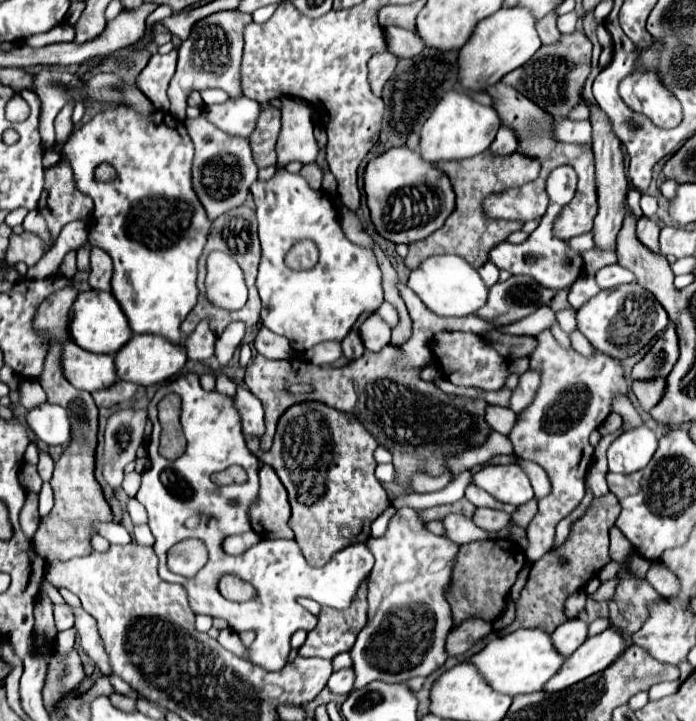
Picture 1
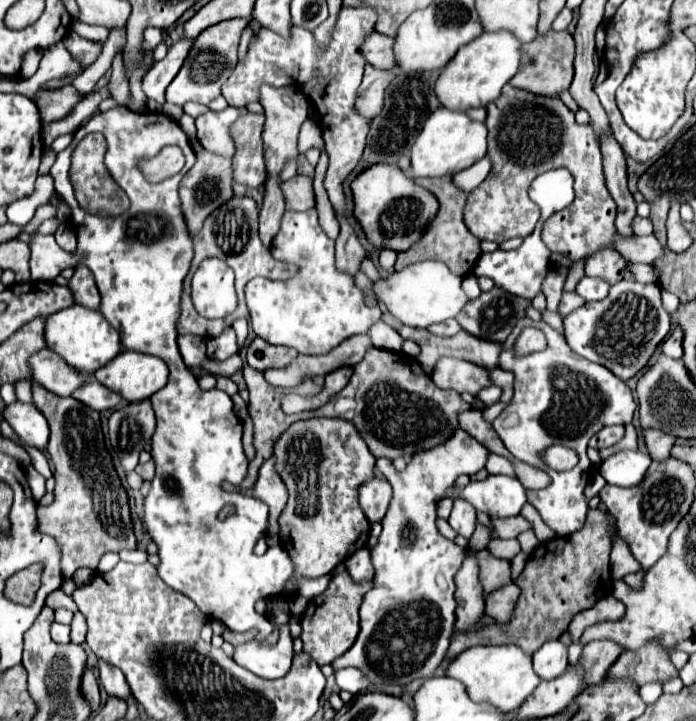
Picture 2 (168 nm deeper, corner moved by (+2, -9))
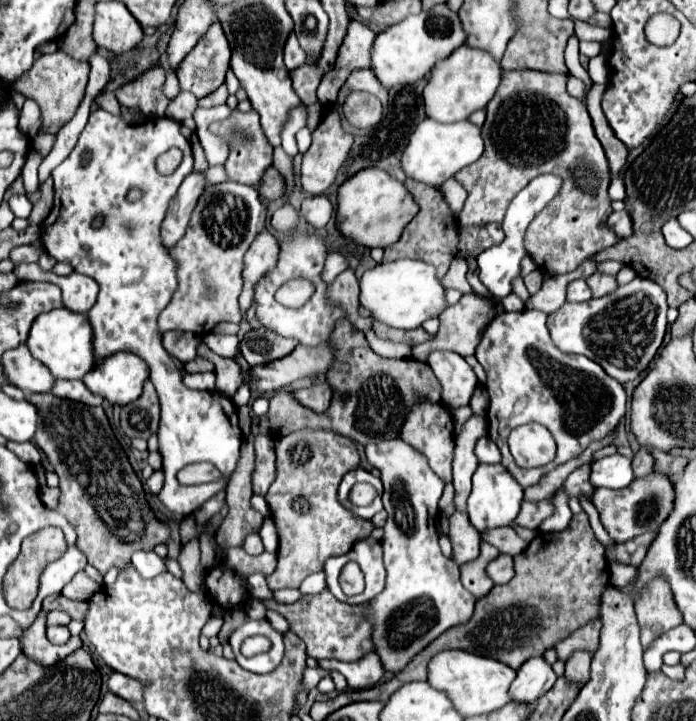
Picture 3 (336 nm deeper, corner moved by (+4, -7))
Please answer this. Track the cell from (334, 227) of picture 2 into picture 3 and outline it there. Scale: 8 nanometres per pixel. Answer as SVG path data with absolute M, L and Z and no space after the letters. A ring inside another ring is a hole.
M329 252L321 277L326 283L331 283L345 269L349 263L340 252Z

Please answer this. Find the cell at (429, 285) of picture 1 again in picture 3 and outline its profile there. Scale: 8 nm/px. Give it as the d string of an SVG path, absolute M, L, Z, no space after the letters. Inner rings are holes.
M395 260L389 264L377 264L369 268L361 280L361 306L371 312L371 318L391 328L411 330L421 326L423 320L439 316L447 302L443 298L445 288L435 276L435 268L421 260Z

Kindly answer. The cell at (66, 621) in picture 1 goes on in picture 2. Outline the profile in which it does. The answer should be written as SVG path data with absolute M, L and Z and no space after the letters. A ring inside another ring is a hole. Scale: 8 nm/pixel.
M53 622L53 626L51 626L51 638L55 642L59 642L59 644L67 644L69 642L69 626Z

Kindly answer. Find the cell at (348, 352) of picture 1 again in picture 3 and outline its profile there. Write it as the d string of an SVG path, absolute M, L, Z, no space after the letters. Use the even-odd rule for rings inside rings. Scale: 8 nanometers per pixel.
M313 384L307 388L295 388L291 390L295 400L303 404L305 408L311 408L313 412L325 412L331 402L331 388L327 384Z

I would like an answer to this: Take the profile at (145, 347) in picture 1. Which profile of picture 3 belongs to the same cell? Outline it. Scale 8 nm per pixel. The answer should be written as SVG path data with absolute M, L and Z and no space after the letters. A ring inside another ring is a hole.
M117 352L95 364L83 378L87 388L97 396L105 396L111 404L125 406L143 392L143 382L149 378L147 364L127 352Z

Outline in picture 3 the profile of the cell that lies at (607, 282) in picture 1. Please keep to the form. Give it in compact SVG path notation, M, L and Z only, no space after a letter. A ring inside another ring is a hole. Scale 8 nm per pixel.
M573 280L567 288L567 300L569 302L587 302L591 300L591 290L585 284L585 280Z

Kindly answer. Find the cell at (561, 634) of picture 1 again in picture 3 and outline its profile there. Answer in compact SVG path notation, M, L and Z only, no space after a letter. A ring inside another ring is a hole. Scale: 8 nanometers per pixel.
M543 656L527 660L511 684L511 702L515 704L535 704L553 684L557 676Z

